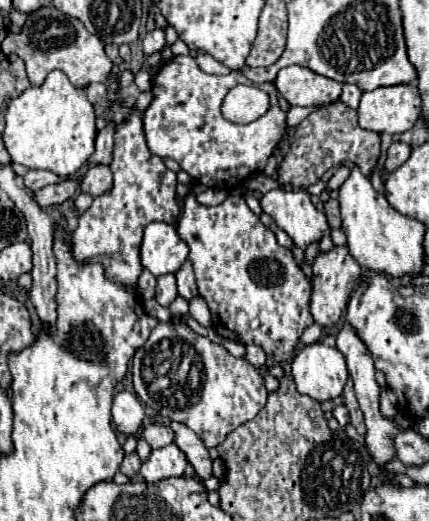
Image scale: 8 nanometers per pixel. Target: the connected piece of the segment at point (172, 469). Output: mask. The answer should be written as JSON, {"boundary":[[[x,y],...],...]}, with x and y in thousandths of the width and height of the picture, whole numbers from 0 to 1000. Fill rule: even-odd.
{"boundary":[[[396,850],[378,862],[354,866],[350,881],[331,889],[326,912],[340,927],[368,927],[392,916],[424,916],[434,904],[438,881],[434,873],[410,858],[410,850]]]}

